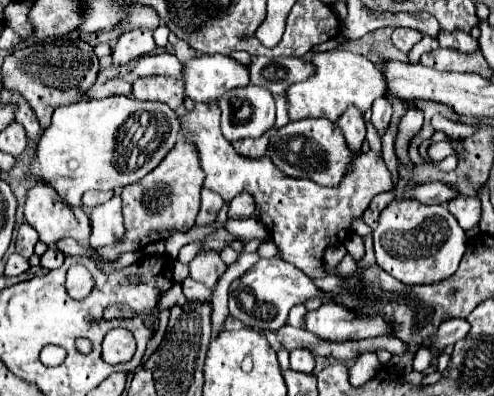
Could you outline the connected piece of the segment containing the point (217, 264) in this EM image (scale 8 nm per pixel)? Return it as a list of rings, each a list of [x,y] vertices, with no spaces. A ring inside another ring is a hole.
[[[203,252],[203,254],[197,254],[189,262],[189,270],[191,270],[193,280],[203,282],[205,286],[213,288],[217,280],[221,278],[221,274],[227,270],[227,266],[221,260],[221,256],[217,256],[215,252]]]

